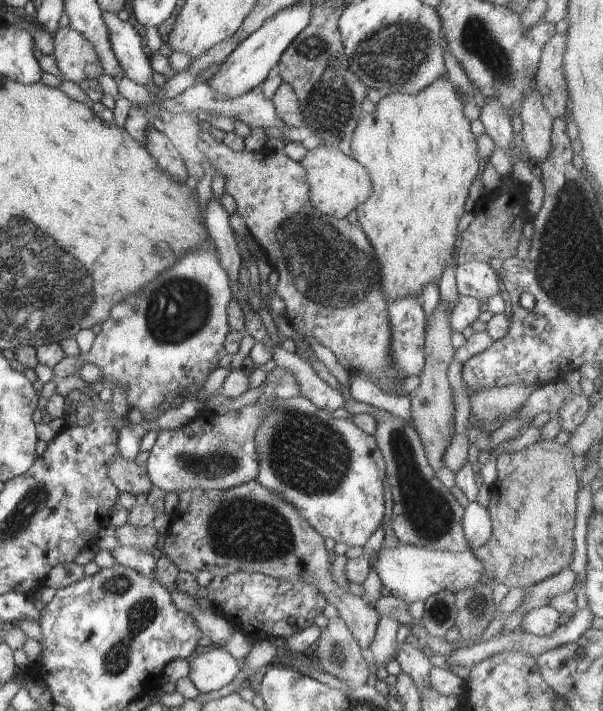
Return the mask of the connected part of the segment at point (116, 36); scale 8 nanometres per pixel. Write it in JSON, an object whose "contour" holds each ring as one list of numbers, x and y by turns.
{"contour":[[103,11,103,21,107,26,111,49,125,72,125,76,138,84,152,80,152,65,144,53,138,26,132,20,121,21,112,11]]}

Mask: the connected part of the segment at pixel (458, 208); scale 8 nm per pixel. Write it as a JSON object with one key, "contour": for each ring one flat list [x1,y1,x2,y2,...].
{"contour":[[438,79,432,83,432,86,428,86,420,96,386,96,386,98,382,98,378,102,374,114,361,116,358,126,350,138,351,156,369,172,373,186,371,196,359,207,355,208,358,218,357,222,360,222,360,228,364,230,364,234,368,236,368,240,370,240,370,244,374,248,374,254,380,267,380,286,388,302,404,299,409,295,416,295,418,298,422,298,421,295,424,287,428,286,431,282,432,284,439,284,444,271,451,265,453,258,455,258,456,242,458,239,458,230,456,227,464,214,466,199,469,197,468,190,470,190,472,182,478,178,478,172,480,172,477,138,470,131,470,121,462,112,465,103,464,96,448,79]]}

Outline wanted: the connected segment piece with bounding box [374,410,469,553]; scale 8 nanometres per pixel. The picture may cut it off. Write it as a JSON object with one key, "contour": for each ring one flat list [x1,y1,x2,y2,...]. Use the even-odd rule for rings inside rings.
{"contour":[[377,411,375,439,386,463,388,484,392,490,392,516,390,526,399,542,431,551,467,551,469,542,463,531,462,517,465,507,436,478,428,462,422,441,415,427,402,418]]}

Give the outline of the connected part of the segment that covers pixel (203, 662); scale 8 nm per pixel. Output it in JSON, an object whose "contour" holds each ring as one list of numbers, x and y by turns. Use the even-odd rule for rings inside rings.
{"contour":[[214,648,191,659,188,678,198,692,210,693,232,682,240,668,241,662,227,650]]}

